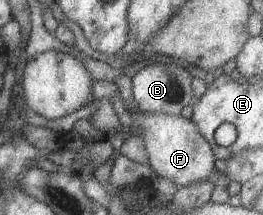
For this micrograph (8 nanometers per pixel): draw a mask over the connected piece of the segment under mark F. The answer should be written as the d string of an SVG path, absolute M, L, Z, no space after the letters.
M138 108L132 113L133 125L141 127L140 137L145 143L150 169L157 176L171 181L177 188L211 181L227 187L230 179L226 174L220 174L214 167L216 157L198 127L182 116L163 115L163 113L141 113Z

